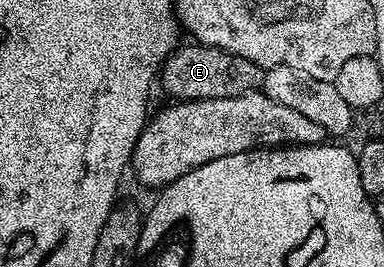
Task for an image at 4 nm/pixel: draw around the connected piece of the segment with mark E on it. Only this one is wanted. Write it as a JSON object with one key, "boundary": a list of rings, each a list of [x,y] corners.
{"boundary":[[[180,44],[167,56],[157,78],[158,84],[163,84],[164,91],[176,102],[229,99],[256,92],[262,86],[264,70],[259,69],[257,63],[249,63],[249,59],[241,59],[241,55],[226,53],[217,47],[190,44]]]}

